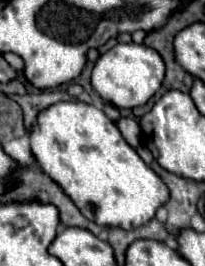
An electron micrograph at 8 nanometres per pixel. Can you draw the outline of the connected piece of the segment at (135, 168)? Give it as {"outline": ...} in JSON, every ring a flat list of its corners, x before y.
{"outline":[[63,101,39,113,31,131,31,149,41,169,71,197,77,209,91,221,103,227,135,229,149,223,157,209,169,201,169,189,161,177,137,155,137,151,123,139,115,123,97,107,81,101]]}

